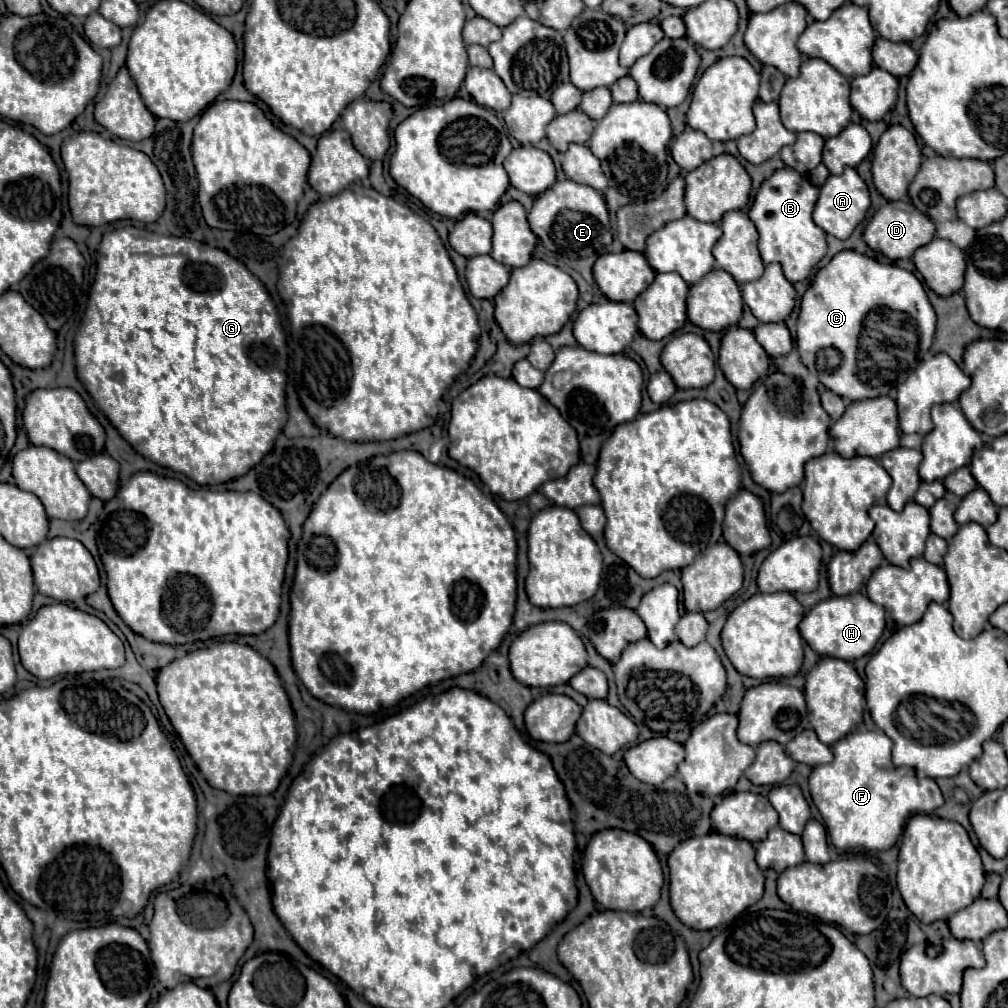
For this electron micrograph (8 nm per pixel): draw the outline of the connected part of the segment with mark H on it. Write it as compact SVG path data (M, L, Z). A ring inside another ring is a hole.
M862 594L850 596L832 596L828 600L818 602L798 624L800 636L808 642L808 646L820 654L842 660L856 660L868 654L882 636L886 618L882 606L870 602L870 598Z

